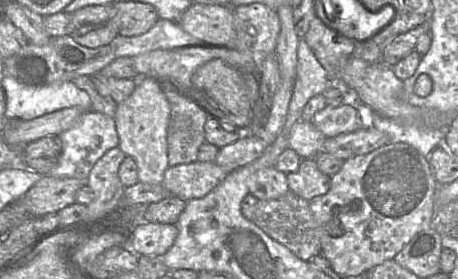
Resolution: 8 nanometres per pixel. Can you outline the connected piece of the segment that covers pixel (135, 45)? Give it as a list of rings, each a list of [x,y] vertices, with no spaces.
[[[159,19],[146,33],[124,37],[117,35],[109,44],[116,58],[134,57],[154,50],[171,50],[208,45],[185,32],[177,22]]]

